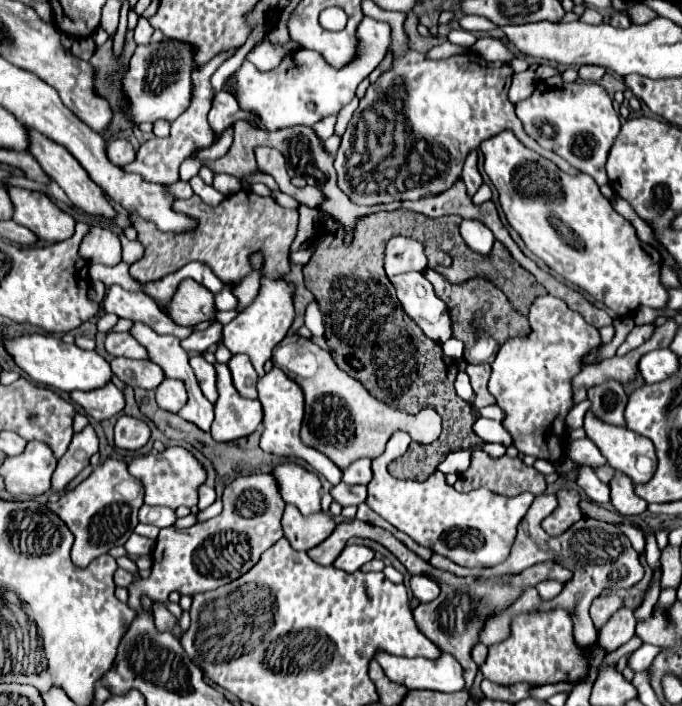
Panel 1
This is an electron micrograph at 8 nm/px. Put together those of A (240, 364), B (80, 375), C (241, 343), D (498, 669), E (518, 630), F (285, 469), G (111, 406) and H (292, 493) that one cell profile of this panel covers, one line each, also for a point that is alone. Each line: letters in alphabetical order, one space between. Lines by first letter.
A
B
C
D E
F H
G

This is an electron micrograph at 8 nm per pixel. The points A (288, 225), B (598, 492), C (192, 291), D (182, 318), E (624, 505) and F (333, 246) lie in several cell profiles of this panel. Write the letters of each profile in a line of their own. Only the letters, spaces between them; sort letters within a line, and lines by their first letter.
A
B
C D
E
F

